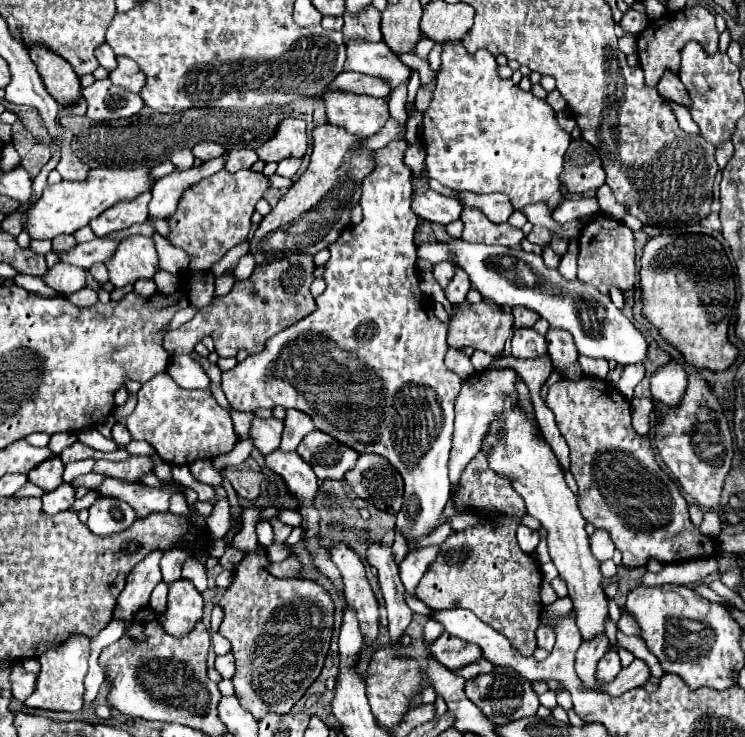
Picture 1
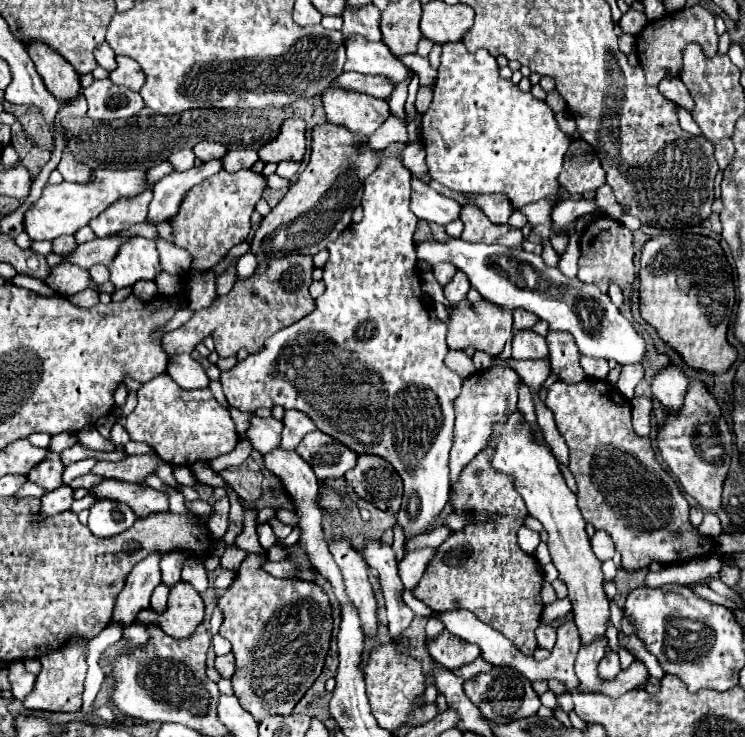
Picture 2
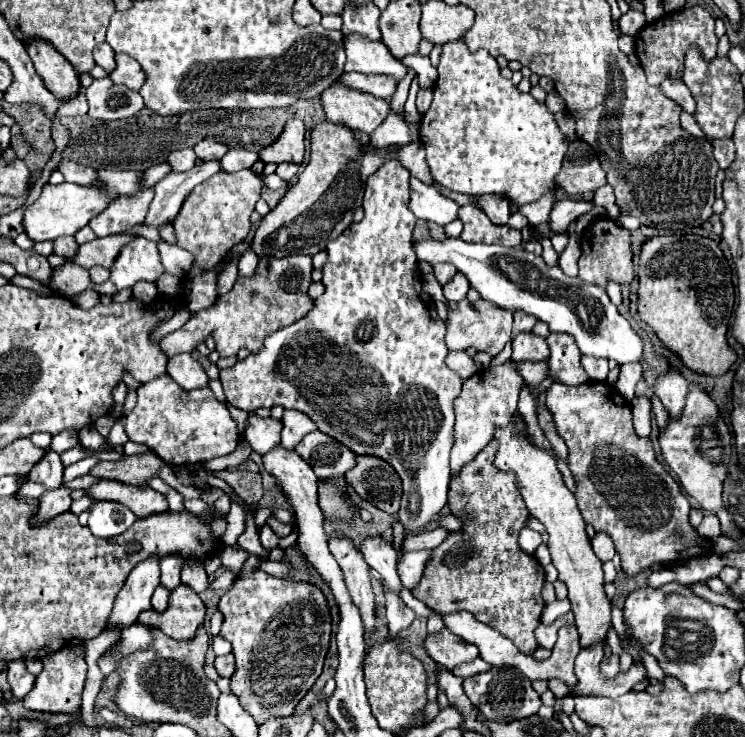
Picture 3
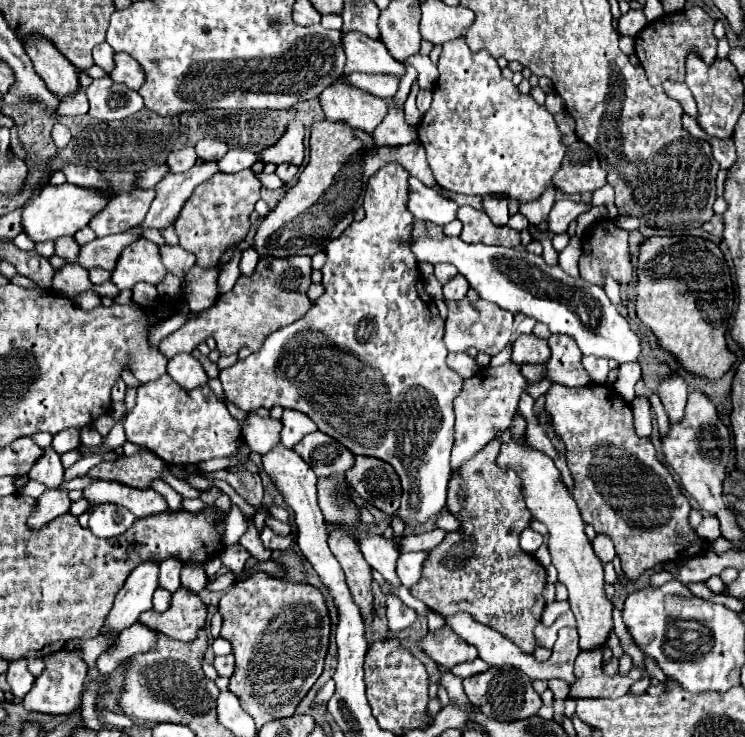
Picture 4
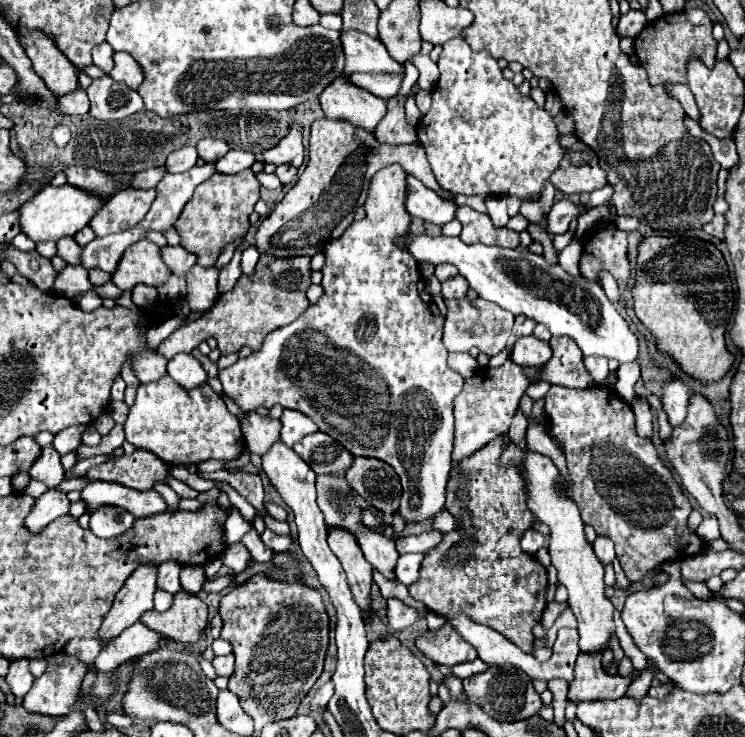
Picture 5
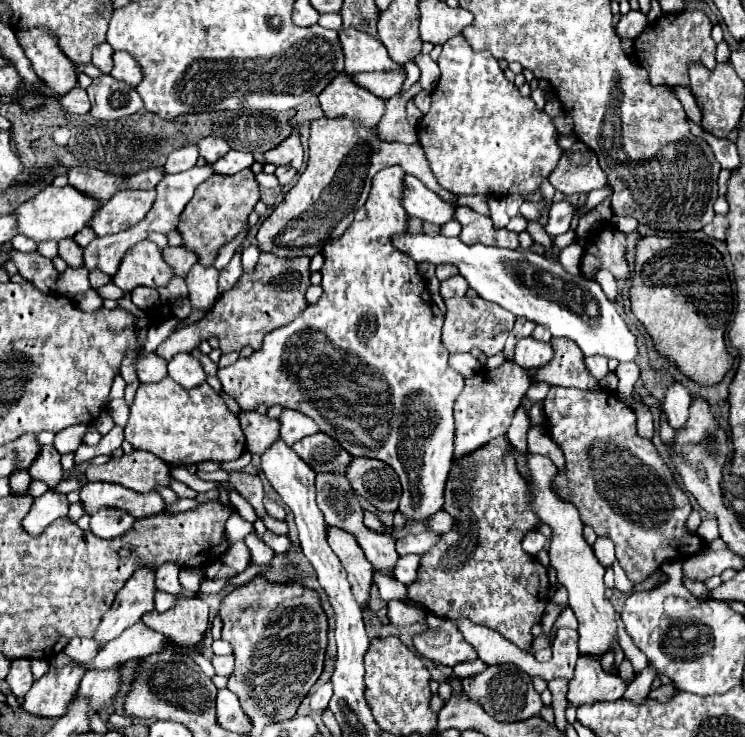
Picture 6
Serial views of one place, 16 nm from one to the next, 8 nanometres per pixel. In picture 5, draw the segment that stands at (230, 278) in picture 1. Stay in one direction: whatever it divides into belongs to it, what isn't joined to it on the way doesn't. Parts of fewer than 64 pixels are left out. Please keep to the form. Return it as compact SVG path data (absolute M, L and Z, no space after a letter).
M236 250L236 254L232 256L232 260L230 260L230 264L228 266L224 266L222 270L220 270L220 280L218 280L218 292L220 294L224 294L224 292L228 292L234 284L236 284L236 280L238 280L238 276L242 274L242 268L240 268L240 250Z

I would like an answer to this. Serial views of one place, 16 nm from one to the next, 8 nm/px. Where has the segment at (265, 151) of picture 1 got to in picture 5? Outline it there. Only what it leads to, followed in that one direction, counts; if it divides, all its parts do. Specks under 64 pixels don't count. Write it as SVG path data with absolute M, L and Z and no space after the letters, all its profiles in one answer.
M292 124L292 132L276 146L264 152L264 160L270 164L290 164L294 168L302 166L304 146L302 146L302 128L300 124Z

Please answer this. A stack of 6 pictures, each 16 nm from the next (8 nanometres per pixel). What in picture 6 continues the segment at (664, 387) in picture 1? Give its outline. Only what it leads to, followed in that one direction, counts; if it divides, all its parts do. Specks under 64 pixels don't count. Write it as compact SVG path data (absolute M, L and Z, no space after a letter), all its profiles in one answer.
M670 384L666 388L666 400L664 410L668 416L668 424L672 428L684 428L688 420L688 408L690 408L690 394L682 384Z

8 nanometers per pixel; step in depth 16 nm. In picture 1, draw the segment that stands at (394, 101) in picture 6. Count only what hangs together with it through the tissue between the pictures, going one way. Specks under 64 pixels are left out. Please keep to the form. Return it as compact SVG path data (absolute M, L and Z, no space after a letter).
M390 118L374 136L360 142L360 146L368 148L368 150L378 150L378 148L384 148L388 142L394 142L394 140L400 140L400 138L406 140L406 126L396 122L394 118Z

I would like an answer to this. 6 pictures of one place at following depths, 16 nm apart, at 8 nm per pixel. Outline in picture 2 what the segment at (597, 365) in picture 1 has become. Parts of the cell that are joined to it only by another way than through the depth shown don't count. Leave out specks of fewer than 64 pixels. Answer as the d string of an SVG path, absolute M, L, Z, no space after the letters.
M582 355L580 364L587 376L595 380L605 381L610 371L608 361L602 358L597 359Z

